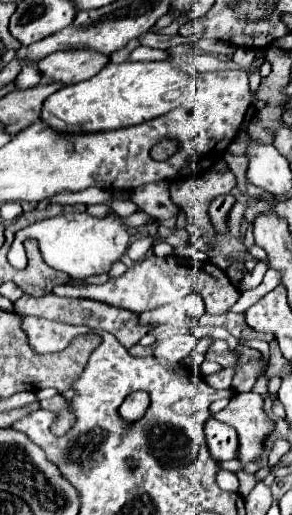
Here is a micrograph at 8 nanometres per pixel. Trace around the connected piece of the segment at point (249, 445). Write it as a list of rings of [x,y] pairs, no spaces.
[[[255,391],[233,395],[229,405],[215,413],[215,419],[235,427],[239,437],[237,459],[243,465],[253,463],[263,455],[265,439],[275,429],[275,421],[263,409],[263,397]]]

